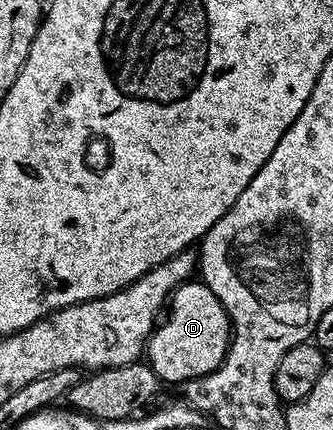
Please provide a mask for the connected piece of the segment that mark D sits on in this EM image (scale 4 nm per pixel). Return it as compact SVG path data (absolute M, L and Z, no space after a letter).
M188 280L179 283L177 289L171 293L165 317L156 325L147 342L145 358L153 368L153 372L157 372L160 383L182 384L188 382L190 378L200 378L206 374L212 374L225 360L230 347L231 317L225 312L221 300L217 300L217 296L213 296L211 289L202 280Z

